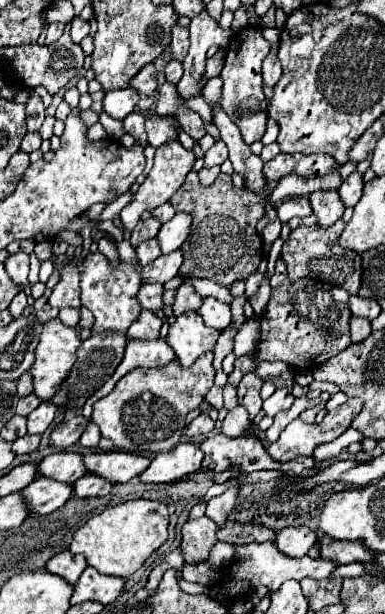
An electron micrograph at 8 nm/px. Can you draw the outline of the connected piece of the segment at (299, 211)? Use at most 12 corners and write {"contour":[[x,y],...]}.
{"contour":[[308,197],[282,201],[278,207],[280,223],[312,213]]}

